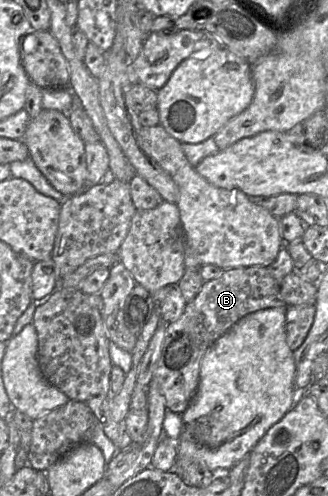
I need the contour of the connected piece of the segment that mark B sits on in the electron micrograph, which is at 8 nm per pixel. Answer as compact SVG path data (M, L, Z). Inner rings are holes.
M251 266L224 270L216 279L203 283L200 292L192 302L186 304L184 313L175 322L166 326L165 337L160 357L152 375L165 397L166 409L170 412L182 414L195 395L199 384L200 364L206 350L222 335L224 335L236 322L244 316L267 308L285 308L280 292L280 285L271 276L267 267Z

